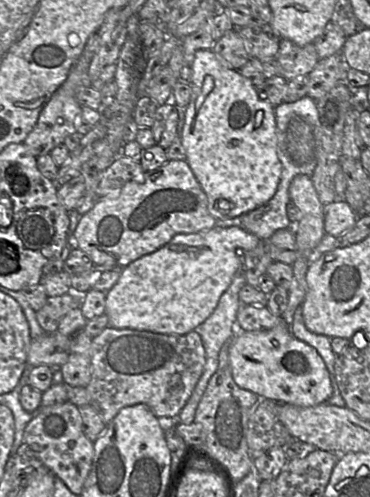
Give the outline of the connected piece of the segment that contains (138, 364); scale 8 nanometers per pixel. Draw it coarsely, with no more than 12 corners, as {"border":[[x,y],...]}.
{"border":[[107,326],[89,404],[104,424],[146,404],[177,425],[206,363],[201,336]]}

